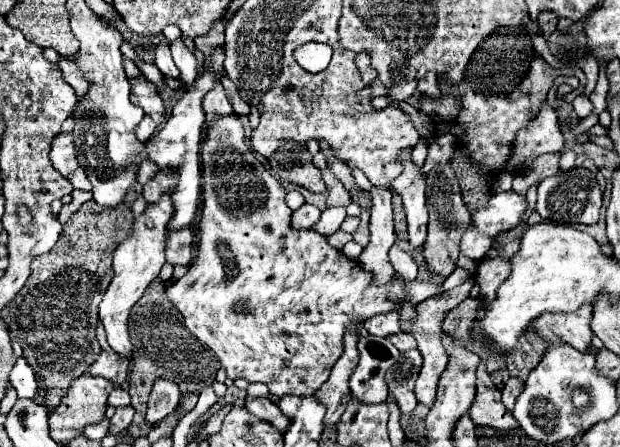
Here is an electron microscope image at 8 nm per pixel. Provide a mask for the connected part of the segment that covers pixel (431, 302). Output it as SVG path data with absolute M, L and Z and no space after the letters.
M468 278L464 284L448 290L448 292L442 292L440 296L434 296L434 298L428 298L420 304L416 304L416 322L412 322L412 336L416 338L418 342L418 350L424 358L424 366L420 370L420 376L416 380L416 388L414 388L414 394L418 398L418 402L426 404L426 406L432 406L434 402L434 396L436 396L436 388L438 388L438 378L440 374L444 372L446 364L448 364L448 354L444 350L444 346L440 344L440 336L442 336L442 320L444 316L456 308L462 300L466 300L470 296L470 290L474 286L474 278Z

